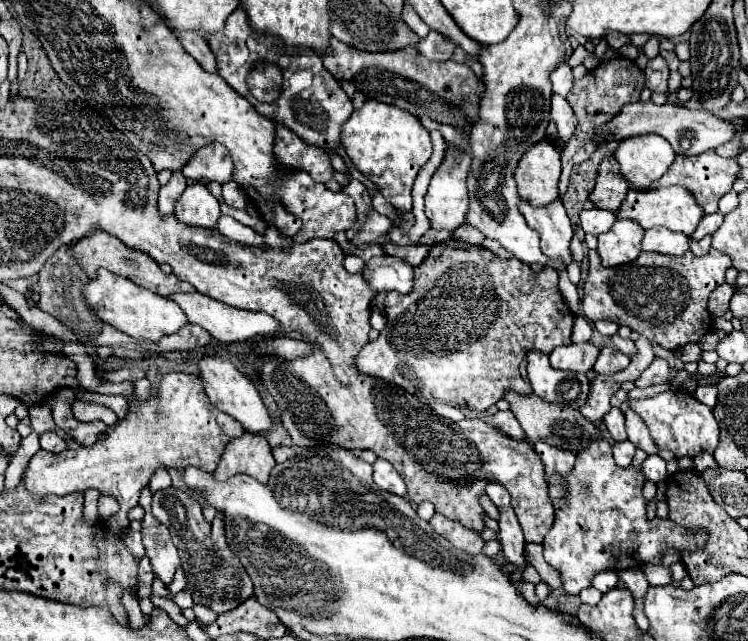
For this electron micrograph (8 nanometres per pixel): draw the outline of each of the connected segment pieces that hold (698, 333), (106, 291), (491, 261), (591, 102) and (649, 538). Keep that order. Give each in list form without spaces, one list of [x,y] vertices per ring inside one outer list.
[[[714,249],[704,257],[696,257],[688,251],[678,259],[642,253],[636,263],[610,269],[602,267],[596,251],[590,251],[588,257],[590,273],[582,297],[586,319],[610,319],[628,325],[668,351],[676,351],[686,343],[696,343],[712,327],[712,315],[706,309],[708,295],[724,283],[724,273],[732,265],[730,257]]]
[[[98,271],[96,277],[86,283],[86,287],[82,289],[82,295],[84,295],[86,303],[92,307],[92,313],[102,323],[112,325],[114,329],[118,329],[134,339],[158,341],[166,335],[176,333],[180,327],[184,327],[188,323],[188,319],[182,315],[182,309],[176,303],[170,303],[168,297],[154,295],[152,291],[146,291],[144,287],[130,283],[130,279],[114,275],[110,271]]]
[[[458,239],[430,247],[424,261],[414,267],[414,289],[408,295],[398,291],[386,293],[384,315],[388,325],[380,331],[376,341],[362,347],[356,359],[358,371],[408,387],[408,393],[422,395],[428,401],[434,399],[474,411],[492,407],[502,399],[506,389],[520,395],[532,393],[530,383],[524,381],[518,371],[520,361],[532,349],[548,355],[558,345],[570,345],[574,325],[574,313],[564,303],[558,289],[558,273],[552,267],[534,273],[518,259],[500,259],[484,247],[468,245]]]
[[[624,57],[600,61],[582,79],[574,81],[574,87],[570,89],[566,99],[568,99],[568,103],[572,105],[574,113],[578,117],[578,133],[574,133],[574,137],[568,139],[564,149],[562,149],[562,175],[570,177],[572,167],[580,165],[582,161],[586,161],[594,153],[594,149],[598,147],[592,141],[596,127],[600,127],[602,123],[608,123],[626,103],[638,101],[642,89],[644,89],[642,69],[638,69],[638,65],[634,61],[624,59]]]
[[[596,429],[596,439],[590,441],[586,449],[582,449],[576,455],[576,463],[570,475],[560,477],[552,475],[546,477],[548,483],[548,493],[550,501],[556,509],[556,519],[548,535],[544,537],[544,559],[550,563],[554,569],[560,571],[562,575],[562,587],[570,595],[578,595],[582,589],[590,587],[590,581],[596,573],[612,569],[612,571],[622,571],[622,569],[638,569],[646,563],[660,565],[664,551],[676,549],[676,551],[700,551],[708,543],[708,533],[706,531],[686,531],[684,527],[678,527],[670,519],[648,519],[646,517],[646,501],[642,497],[642,485],[646,477],[640,469],[634,465],[628,467],[618,467],[612,457],[612,447],[610,443],[602,437],[600,429]]]

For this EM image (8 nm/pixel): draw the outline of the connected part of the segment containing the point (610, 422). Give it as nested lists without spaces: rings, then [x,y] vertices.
[[[612,407],[606,417],[602,419],[610,437],[614,441],[626,441],[626,429],[624,429],[624,413],[618,407]]]

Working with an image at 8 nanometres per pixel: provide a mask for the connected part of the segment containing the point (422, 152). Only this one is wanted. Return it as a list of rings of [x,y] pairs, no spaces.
[[[368,99],[364,107],[354,109],[350,119],[342,125],[342,147],[350,157],[352,165],[370,179],[378,191],[382,191],[384,199],[402,213],[412,211],[412,183],[420,171],[420,167],[432,155],[430,133],[422,127],[422,123],[402,111],[398,107],[390,107]]]

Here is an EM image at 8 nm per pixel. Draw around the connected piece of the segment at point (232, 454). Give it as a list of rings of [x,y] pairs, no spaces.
[[[244,433],[242,437],[230,441],[220,463],[226,465],[218,465],[214,473],[216,481],[226,481],[232,475],[244,473],[258,479],[260,483],[268,483],[270,471],[276,465],[268,441],[262,435],[254,433]]]

